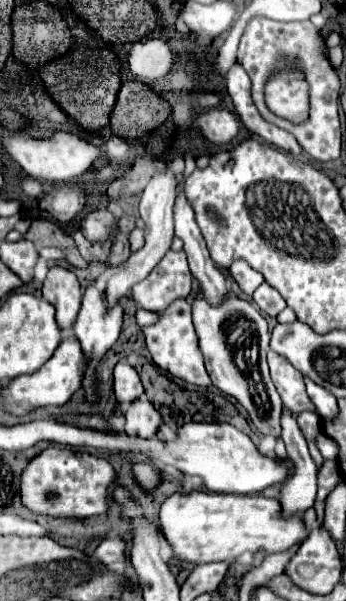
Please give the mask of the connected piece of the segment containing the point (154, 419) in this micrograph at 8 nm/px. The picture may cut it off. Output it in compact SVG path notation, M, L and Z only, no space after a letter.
M139 397L127 407L125 431L129 435L137 435L137 437L149 439L149 437L155 435L159 423L161 423L161 417L155 411L155 407L149 403L149 399Z

